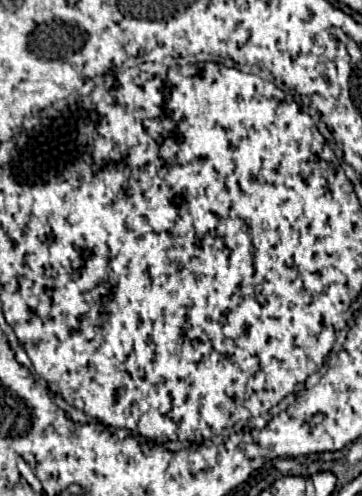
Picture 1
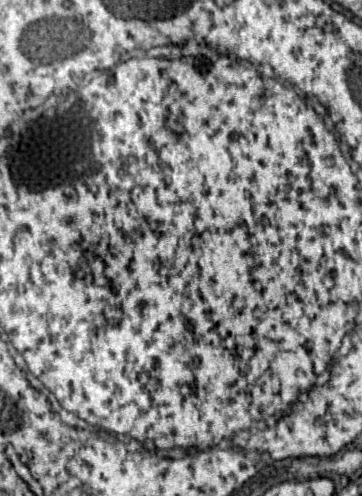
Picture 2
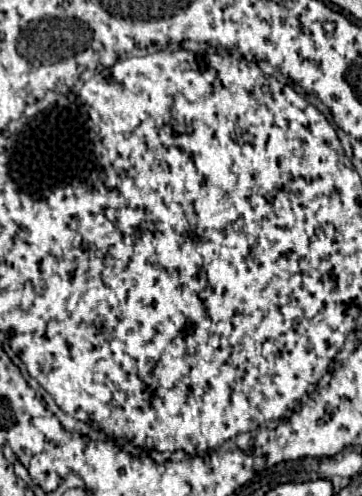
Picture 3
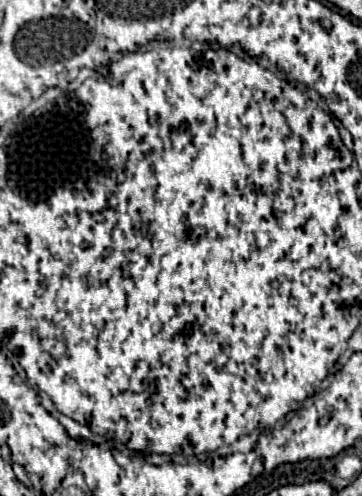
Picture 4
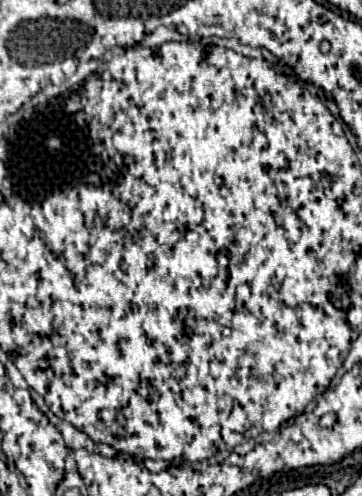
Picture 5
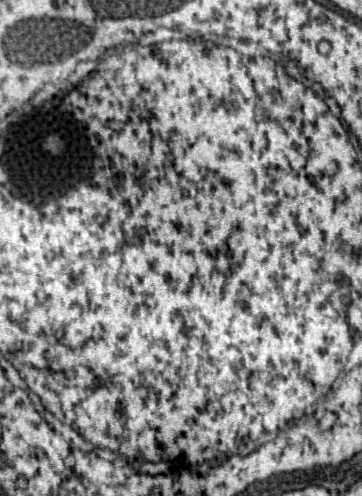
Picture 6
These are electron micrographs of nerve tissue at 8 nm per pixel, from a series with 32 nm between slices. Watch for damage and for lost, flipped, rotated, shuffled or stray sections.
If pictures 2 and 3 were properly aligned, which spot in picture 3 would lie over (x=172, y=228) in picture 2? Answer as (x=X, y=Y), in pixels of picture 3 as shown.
(x=172, y=228)

